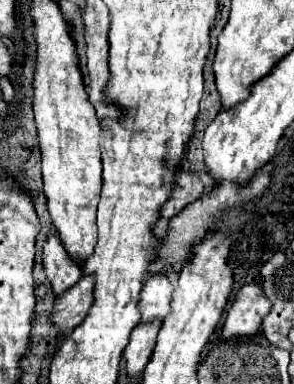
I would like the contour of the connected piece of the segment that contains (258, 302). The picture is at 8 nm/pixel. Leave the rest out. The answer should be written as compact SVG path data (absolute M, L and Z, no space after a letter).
M259 284L243 286L225 316L221 340L227 342L229 338L241 338L259 332L261 320L269 310L271 302L267 302Z

